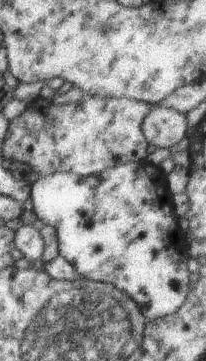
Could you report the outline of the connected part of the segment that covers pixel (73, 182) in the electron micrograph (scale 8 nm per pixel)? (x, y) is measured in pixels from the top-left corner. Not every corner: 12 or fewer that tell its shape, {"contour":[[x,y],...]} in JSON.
{"contour":[[147,161],[30,181],[85,280],[147,321],[186,302],[188,245]]}

